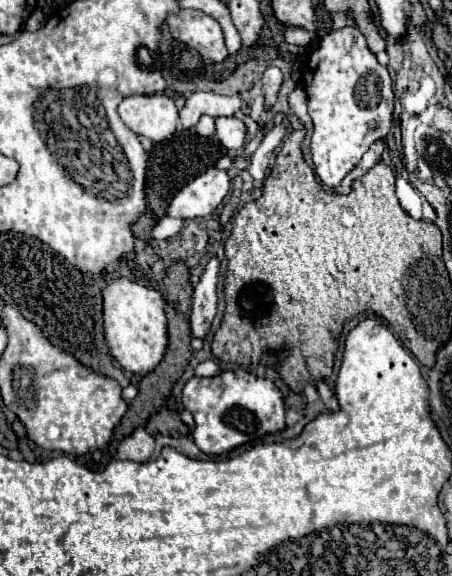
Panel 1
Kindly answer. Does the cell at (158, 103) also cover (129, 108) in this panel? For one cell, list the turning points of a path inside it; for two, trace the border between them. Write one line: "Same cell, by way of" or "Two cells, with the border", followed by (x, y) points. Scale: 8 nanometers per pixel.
Same cell, by way of (141, 102)

